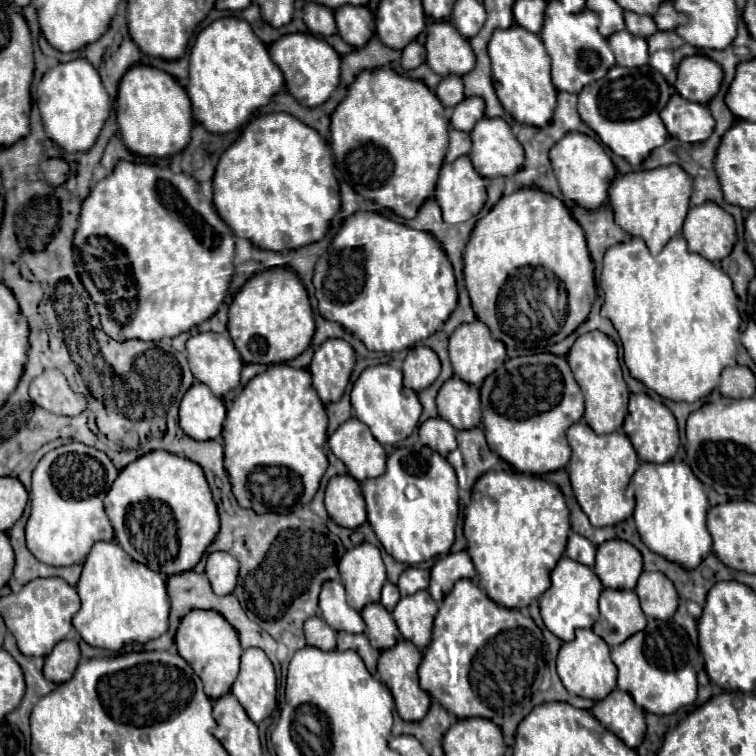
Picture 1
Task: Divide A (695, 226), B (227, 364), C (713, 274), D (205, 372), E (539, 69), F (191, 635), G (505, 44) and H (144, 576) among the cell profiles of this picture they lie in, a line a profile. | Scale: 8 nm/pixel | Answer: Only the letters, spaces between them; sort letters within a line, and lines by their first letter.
A
B D
C
E G
F
H

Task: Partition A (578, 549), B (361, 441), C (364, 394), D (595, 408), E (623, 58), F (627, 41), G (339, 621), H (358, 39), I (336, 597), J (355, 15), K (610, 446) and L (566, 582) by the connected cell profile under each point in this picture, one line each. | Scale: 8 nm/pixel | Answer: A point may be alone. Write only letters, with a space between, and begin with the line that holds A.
A
B
C
D
E F
G I
H J
K
L

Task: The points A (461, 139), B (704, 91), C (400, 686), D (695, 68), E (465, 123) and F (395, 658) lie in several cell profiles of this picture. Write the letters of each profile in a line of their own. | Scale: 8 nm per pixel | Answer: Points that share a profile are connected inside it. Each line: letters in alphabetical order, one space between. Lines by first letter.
A
B D
C F
E

